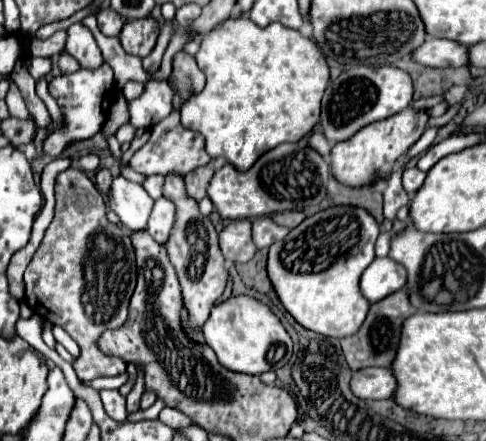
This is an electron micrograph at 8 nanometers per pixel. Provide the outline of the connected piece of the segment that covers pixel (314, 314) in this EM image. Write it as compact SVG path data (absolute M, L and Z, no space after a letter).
M330 206L326 210L320 210L312 216L308 216L304 222L300 222L296 228L290 230L290 234L274 242L268 252L268 278L282 302L282 306L288 310L288 314L304 328L312 332L320 332L322 336L330 338L344 338L358 332L362 326L370 302L360 294L360 276L374 260L374 242L380 234L380 226L374 220L374 216L356 206Z

